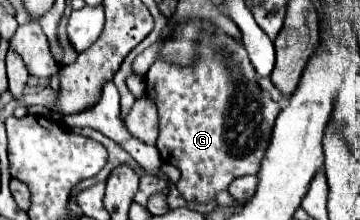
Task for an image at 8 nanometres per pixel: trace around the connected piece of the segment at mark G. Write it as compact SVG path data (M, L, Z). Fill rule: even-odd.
M201 31L195 51L199 57L191 65L155 61L145 75L145 93L159 111L157 149L165 163L181 171L179 193L187 201L209 203L233 179L259 171L281 105L271 95L261 95L259 75L239 39Z

